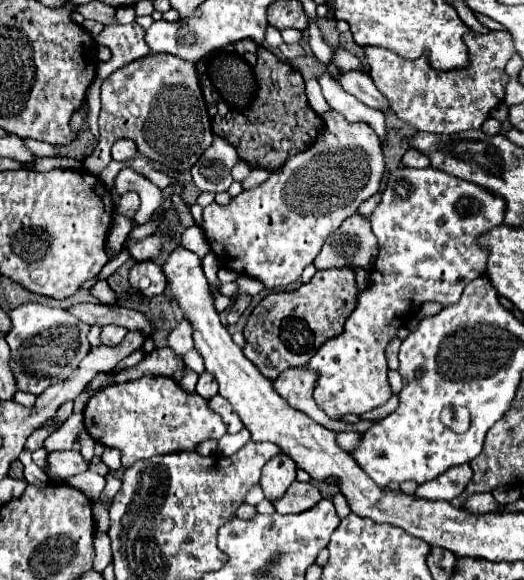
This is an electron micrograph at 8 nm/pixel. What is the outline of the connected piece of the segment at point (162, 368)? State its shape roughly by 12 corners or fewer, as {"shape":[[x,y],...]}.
{"shape":[[154,349],[116,375],[99,373],[88,387],[166,375],[184,367],[172,349]]}

